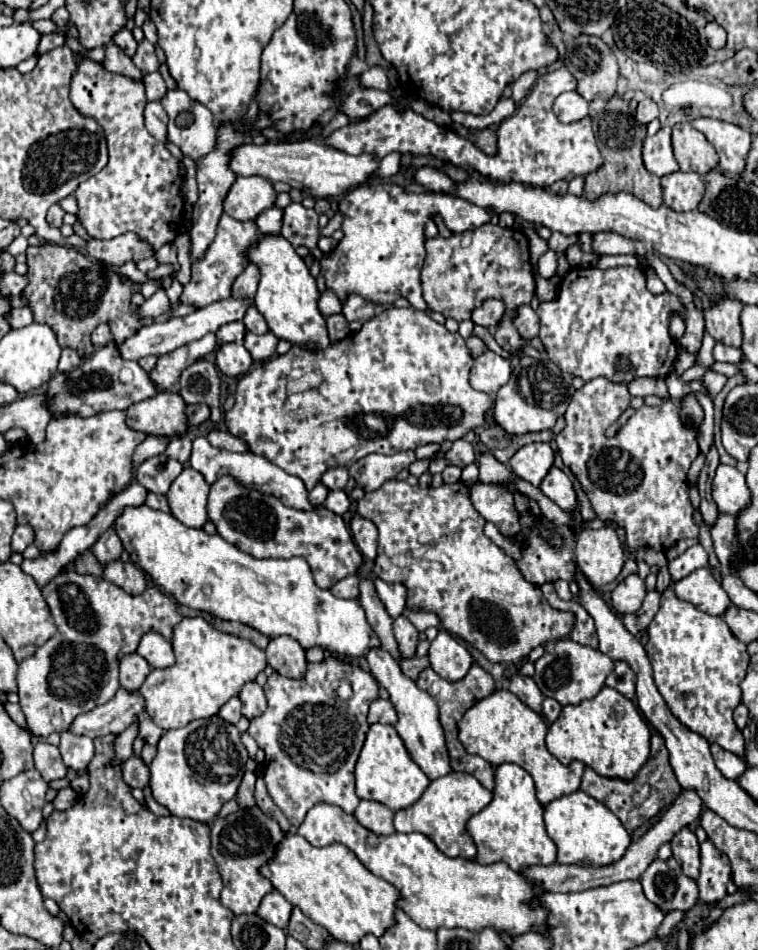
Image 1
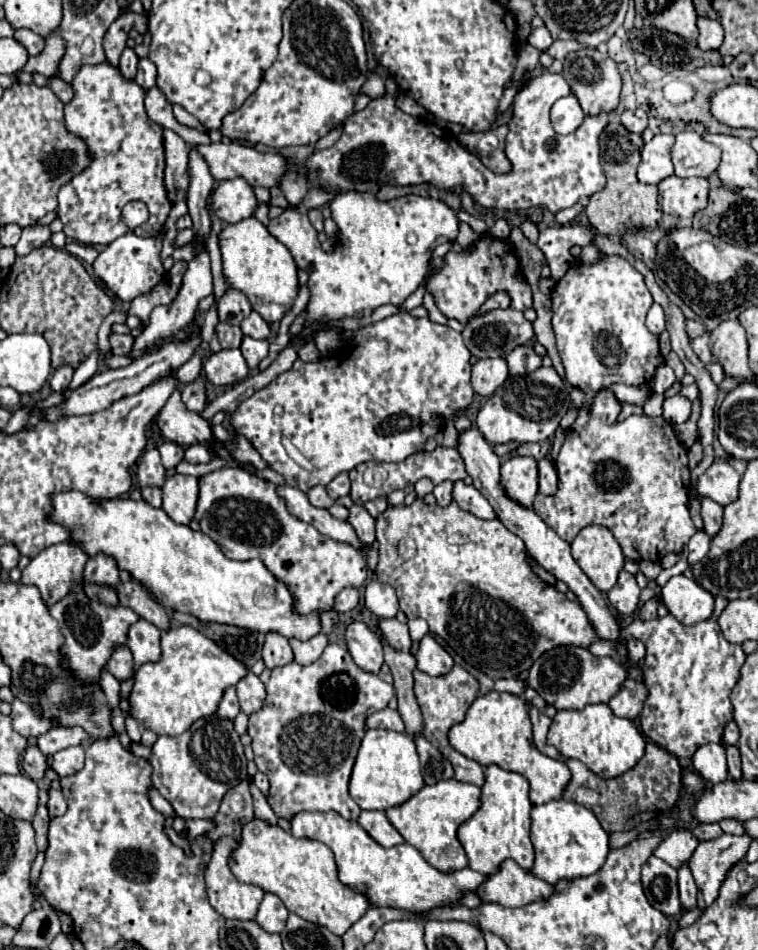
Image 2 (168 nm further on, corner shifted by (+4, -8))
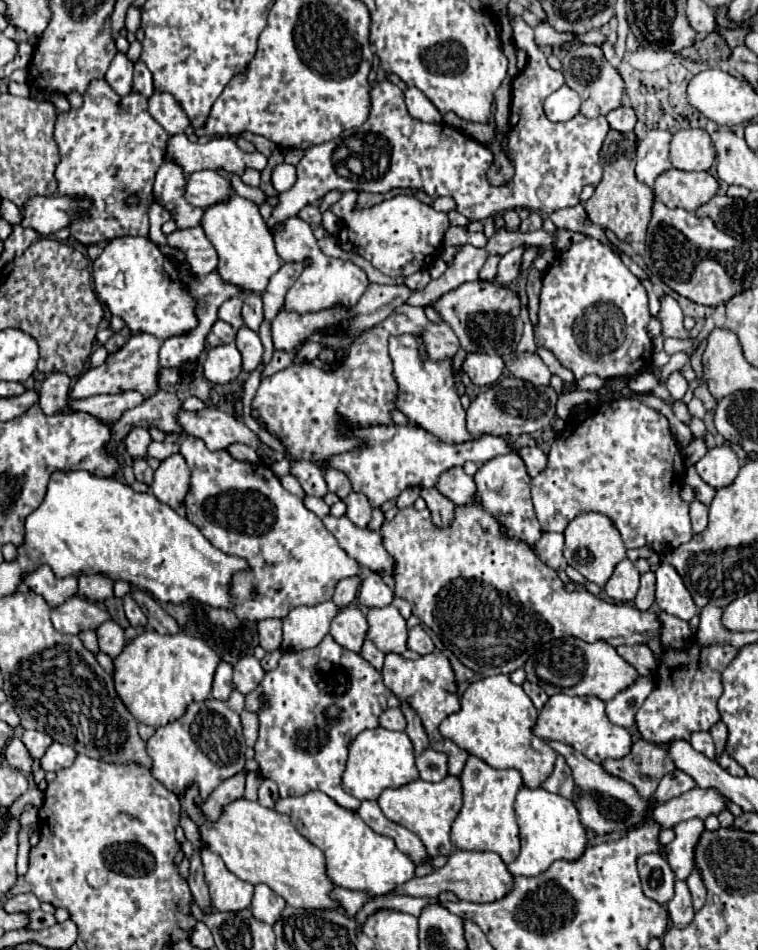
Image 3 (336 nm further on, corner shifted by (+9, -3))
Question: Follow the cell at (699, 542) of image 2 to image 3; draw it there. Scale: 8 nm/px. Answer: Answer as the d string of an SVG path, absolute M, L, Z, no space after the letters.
M694 500L690 504L690 518L692 518L692 534L700 534L706 530L708 524L708 508Z

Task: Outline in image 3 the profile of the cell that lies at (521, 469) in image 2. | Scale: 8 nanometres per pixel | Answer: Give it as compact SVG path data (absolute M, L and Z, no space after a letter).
M508 452L504 456L496 456L488 462L484 462L476 476L476 488L478 488L478 498L480 498L480 506L490 512L494 518L498 518L510 536L524 540L526 544L534 546L534 542L540 538L542 530L540 524L536 520L536 512L530 500L530 476L526 472L526 464L524 460L516 454L516 452Z

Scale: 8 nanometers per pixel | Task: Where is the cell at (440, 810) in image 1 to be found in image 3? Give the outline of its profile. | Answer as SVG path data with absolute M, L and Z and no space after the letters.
M446 776L440 782L416 780L416 782L410 782L406 786L400 786L400 788L388 788L380 794L378 806L382 808L382 814L388 820L414 832L422 840L430 858L434 858L438 854L444 854L444 856L452 854L454 846L450 842L450 824L454 822L454 818L458 816L458 812L462 808L460 778Z

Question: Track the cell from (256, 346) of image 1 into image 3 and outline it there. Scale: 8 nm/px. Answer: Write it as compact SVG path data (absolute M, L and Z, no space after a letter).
M242 326L236 334L236 346L242 354L242 368L244 372L254 372L262 362L262 342L256 332Z

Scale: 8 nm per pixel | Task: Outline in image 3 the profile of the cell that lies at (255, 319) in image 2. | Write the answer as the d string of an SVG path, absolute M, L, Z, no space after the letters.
M250 294L250 296L244 298L242 318L244 318L244 326L258 332L258 328L262 324L262 318L264 318L262 316L262 296L260 294Z

